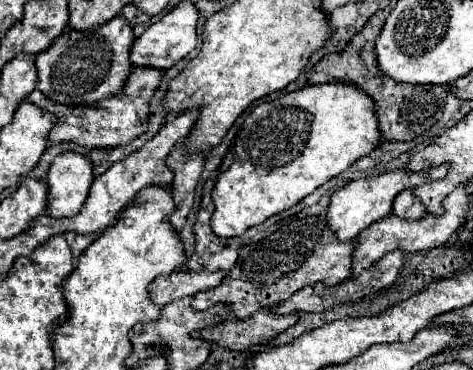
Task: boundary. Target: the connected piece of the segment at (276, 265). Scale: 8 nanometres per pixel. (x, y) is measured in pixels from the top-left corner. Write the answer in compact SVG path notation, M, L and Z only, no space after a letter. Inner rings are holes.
M322 216L290 220L288 224L280 226L276 232L266 236L264 240L254 242L250 246L242 246L234 268L224 276L220 286L196 294L190 306L202 312L212 304L220 302L220 304L228 304L238 320L246 320L256 310L276 306L278 302L290 298L296 290L308 284L322 282L326 286L336 286L344 282L350 274L354 244L356 240L340 244L332 234L332 230L326 226L326 220ZM328 254L330 260L324 260Z

